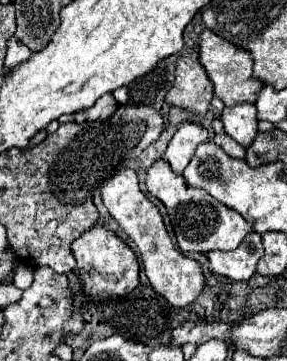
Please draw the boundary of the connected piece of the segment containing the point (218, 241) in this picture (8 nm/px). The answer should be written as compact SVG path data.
M163 159L147 171L145 185L147 185L151 195L155 195L159 201L163 201L163 205L169 213L173 231L175 231L177 245L183 253L231 251L231 249L239 247L239 243L243 241L243 237L247 233L251 233L251 223L249 221L241 219L237 211L231 211L229 207L215 201L205 191L189 187L187 181L183 179L183 175L173 175L169 163L163 161Z

